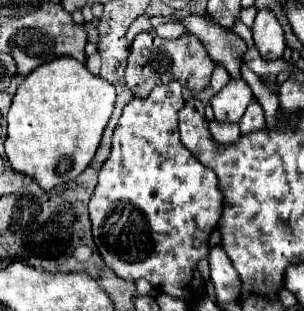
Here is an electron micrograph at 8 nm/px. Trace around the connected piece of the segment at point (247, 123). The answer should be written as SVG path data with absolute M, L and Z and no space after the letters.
M253 101L253 103L247 107L243 119L239 121L241 135L249 135L249 133L259 131L259 129L263 129L263 127L265 127L265 115L263 115L263 109L261 109L261 105L259 105L257 101Z

